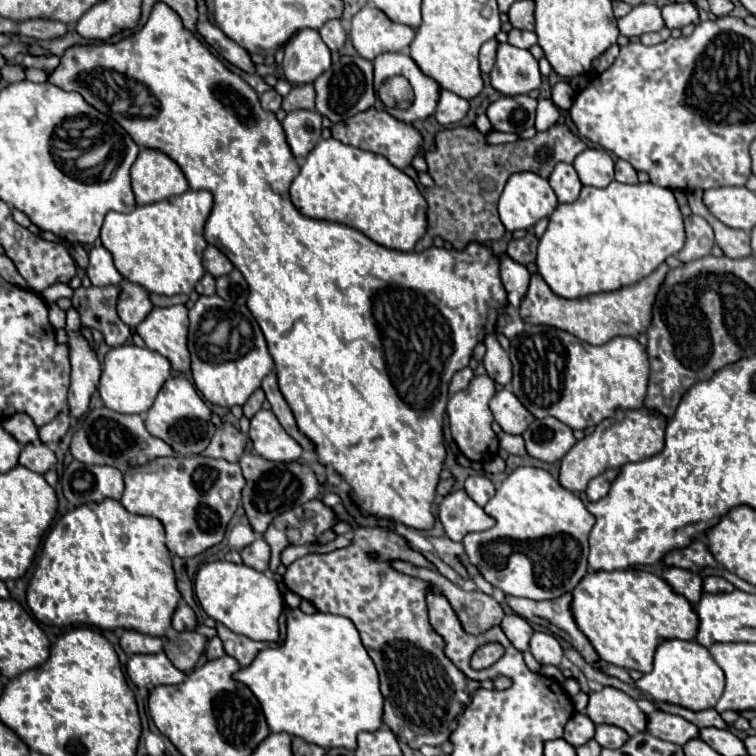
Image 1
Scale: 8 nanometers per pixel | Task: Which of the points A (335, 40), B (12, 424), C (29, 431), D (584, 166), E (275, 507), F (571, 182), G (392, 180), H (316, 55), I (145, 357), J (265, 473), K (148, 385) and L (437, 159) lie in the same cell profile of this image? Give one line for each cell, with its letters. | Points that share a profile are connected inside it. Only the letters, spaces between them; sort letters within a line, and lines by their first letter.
A
B C
D
E J
F
G
H
I K
L

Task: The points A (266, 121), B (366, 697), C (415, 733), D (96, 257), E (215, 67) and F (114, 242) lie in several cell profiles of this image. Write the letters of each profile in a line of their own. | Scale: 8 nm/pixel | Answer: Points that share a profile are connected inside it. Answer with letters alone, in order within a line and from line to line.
A E
B
C
D
F

